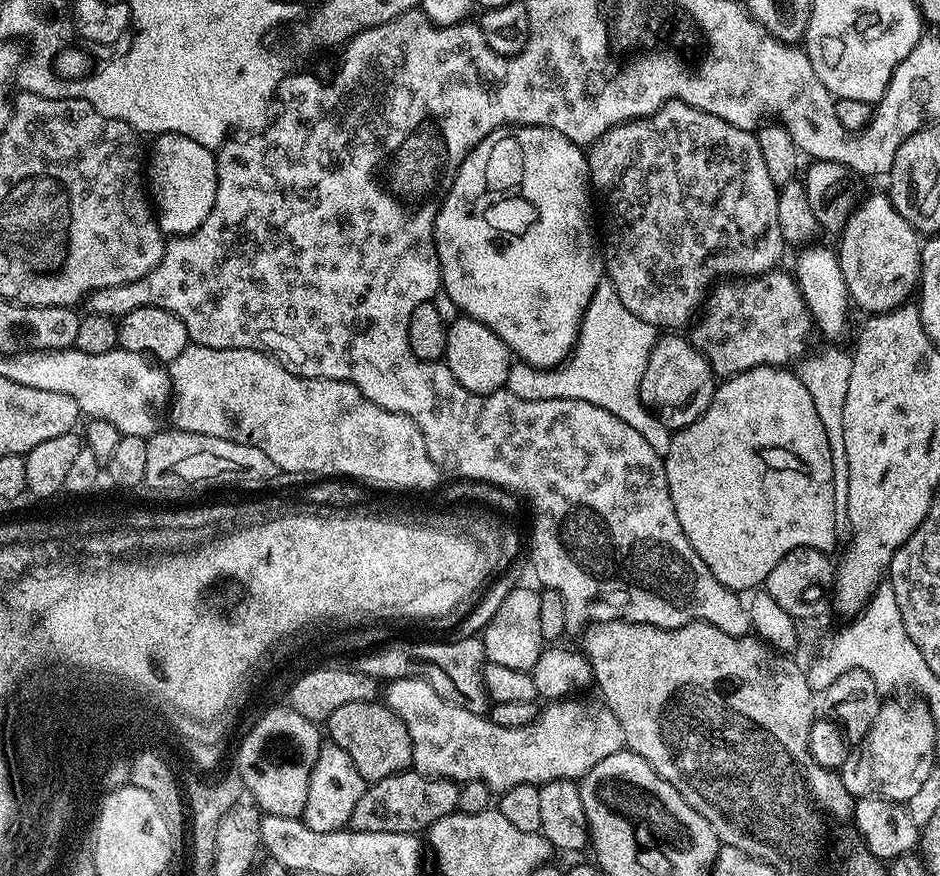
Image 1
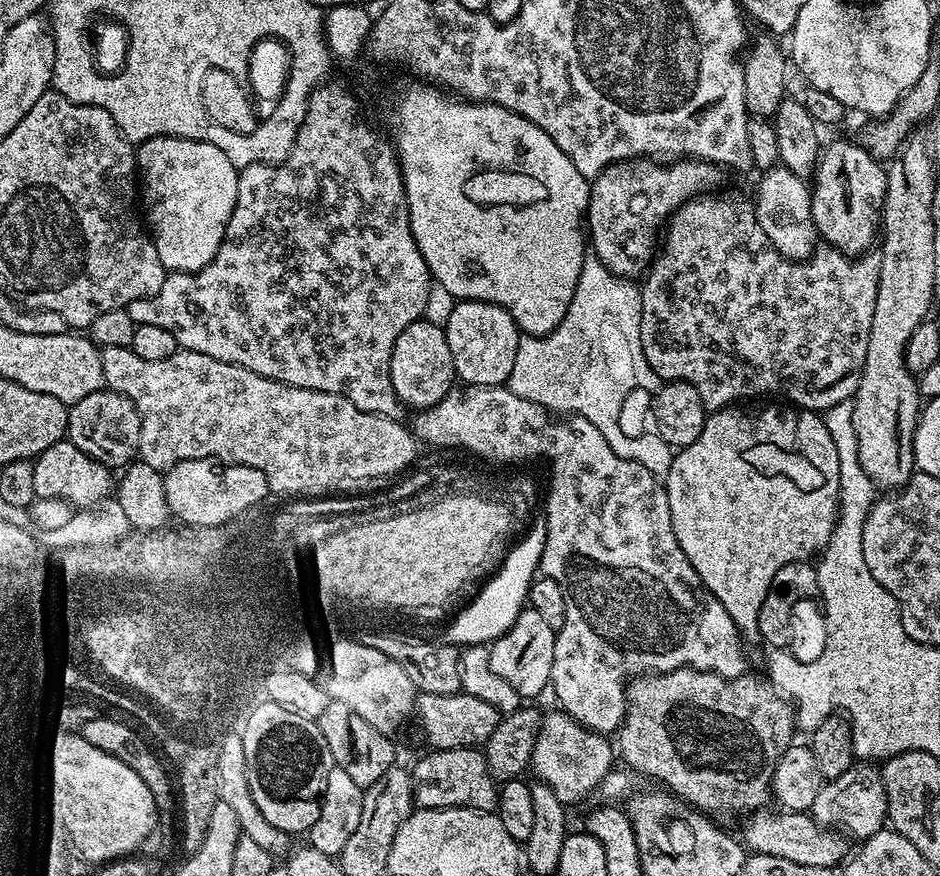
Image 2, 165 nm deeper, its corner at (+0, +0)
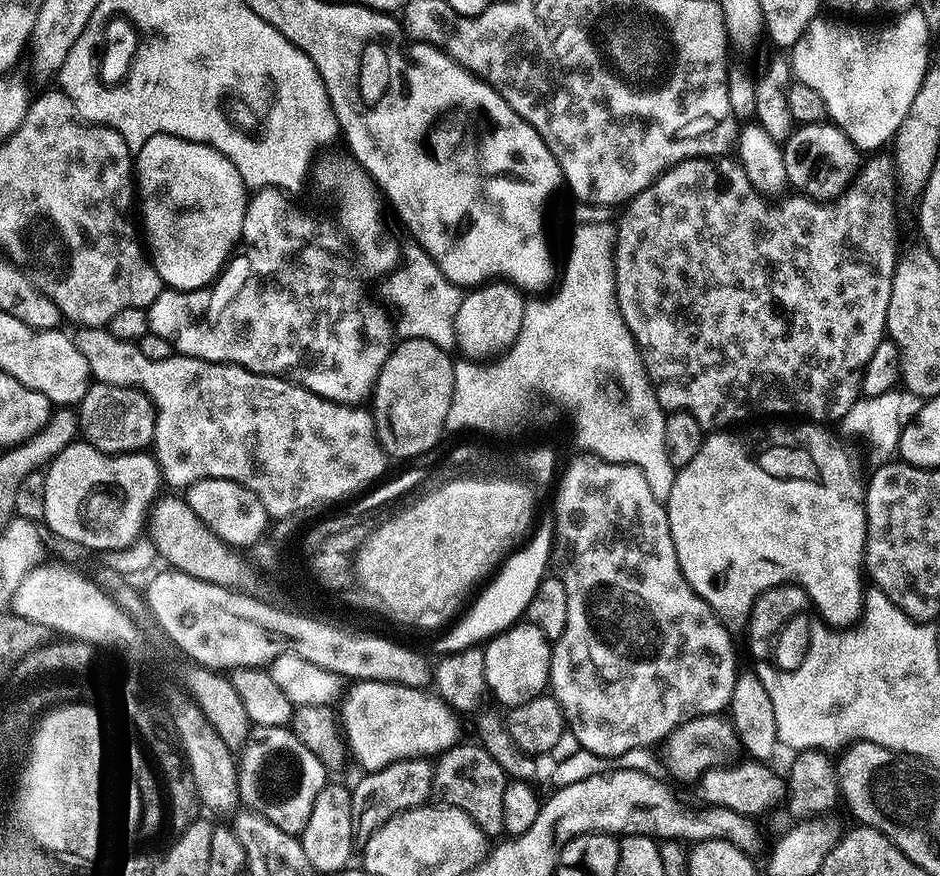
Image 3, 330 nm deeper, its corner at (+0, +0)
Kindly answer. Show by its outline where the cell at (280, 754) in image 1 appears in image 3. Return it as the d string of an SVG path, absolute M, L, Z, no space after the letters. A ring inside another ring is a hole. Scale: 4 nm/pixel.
M291 727L265 728L260 741L249 743L243 749L238 766L240 777L239 799L255 812L260 812L278 830L286 830L299 837L310 822L310 810L314 810L314 798L318 798L330 772L323 763L299 740Z

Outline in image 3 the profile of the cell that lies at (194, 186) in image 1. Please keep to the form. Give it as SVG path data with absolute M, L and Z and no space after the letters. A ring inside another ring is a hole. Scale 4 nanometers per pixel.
M158 134L135 153L134 184L138 189L138 212L140 208L140 216L144 219L142 236L161 285L177 288L180 292L209 287L237 251L241 243L242 222L248 209L250 192L245 188L242 174L238 174L234 162L209 144Z

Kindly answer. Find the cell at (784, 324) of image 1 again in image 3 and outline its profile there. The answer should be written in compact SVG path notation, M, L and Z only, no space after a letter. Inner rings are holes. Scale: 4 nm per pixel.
M880 150L880 151L877 151L877 152L876 152L876 153L875 153L875 154L872 154L872 155L869 155L869 156L872 156L872 157L870 157L870 158L869 158L869 160L868 160L868 161L866 161L866 162L865 162L865 164L864 164L864 161L863 161L863 163L861 163L861 164L860 164L860 165L859 165L859 167L857 167L857 169L856 169L856 174L855 174L855 176L853 176L853 178L852 178L852 181L850 181L850 182L849 182L849 183L848 183L848 185L847 185L847 186L845 186L845 188L844 188L844 191L843 191L843 192L841 192L841 193L840 193L840 195L839 195L839 196L837 196L837 197L835 197L835 198L833 198L833 199L830 199L830 200L825 200L825 201L822 201L822 200L818 200L818 199L815 199L815 198L813 198L813 197L811 197L811 196L805 196L805 195L803 195L803 194L791 194L791 195L792 195L792 196L788 196L788 197L786 197L786 198L785 198L785 200L780 200L780 201L778 201L778 202L777 202L777 204L771 204L771 202L770 202L770 201L768 201L768 200L771 200L771 199L769 199L769 197L768 197L768 196L767 196L767 195L765 195L765 193L762 193L762 192L757 192L757 191L756 191L756 190L755 190L755 188L754 188L754 187L753 187L753 185L752 185L752 183L751 183L751 182L750 182L750 178L746 178L746 170L745 170L745 169L744 169L744 168L743 168L743 167L742 167L742 165L740 165L740 164L739 164L739 163L738 163L738 162L737 162L737 161L736 161L736 160L735 160L735 159L732 159L732 160L728 160L728 159L729 159L729 158L720 158L720 159L717 159L717 160L715 160L715 159L712 159L712 158L697 158L697 159L695 159L695 160L680 160L680 161L679 161L679 162L678 162L678 163L676 163L676 164L674 164L674 165L672 165L672 167L670 167L670 168L668 168L668 169L666 169L666 170L665 170L665 171L664 171L664 173L663 173L663 174L661 174L661 176L658 176L658 177L656 177L656 180L655 180L655 181L654 181L654 182L653 182L653 183L652 183L652 184L651 184L651 185L650 185L650 186L646 186L646 190L642 190L642 191L641 191L641 192L640 192L640 193L638 193L638 194L637 194L637 196L634 196L634 197L632 197L632 199L631 199L631 200L629 200L629 201L627 201L627 203L625 203L625 204L624 204L624 205L623 205L623 208L622 208L622 211L624 211L624 213L622 213L622 214L621 214L621 216L620 216L620 220L619 220L619 216L618 216L618 219L617 219L617 220L616 220L616 221L615 221L615 226L616 226L616 245L615 245L615 246L614 246L614 248L613 248L613 250L612 250L612 261L613 261L613 262L614 262L614 278L615 278L615 279L616 279L616 301L617 301L617 302L618 302L618 310L619 310L619 311L620 311L620 313L621 313L621 314L622 314L622 318L623 318L623 319L624 319L624 321L625 321L625 322L626 322L626 326L627 326L627 327L628 327L628 329L629 329L629 330L630 330L630 334L631 334L631 335L632 335L632 337L633 337L633 338L635 338L635 340L636 340L636 347L637 347L637 349L638 349L638 355L639 355L639 358L640 358L640 360L641 360L641 361L642 361L642 362L643 362L643 363L644 363L644 372L645 372L645 373L646 373L646 375L648 375L648 381L650 381L650 383L652 383L652 390L653 390L653 392L654 392L654 394L655 394L655 395L656 395L656 401L657 401L657 402L659 402L659 404L660 404L660 406L661 406L661 408L663 408L663 409L664 409L664 411L665 411L665 413L668 413L668 414L673 414L673 413L676 413L676 412L685 412L685 413L686 413L686 414L690 414L690 415L691 415L691 416L692 416L692 417L693 417L693 418L694 418L694 422L698 422L698 426L702 426L702 427L703 427L703 428L704 428L704 431L705 431L705 433L708 433L708 434L711 434L711 433L713 433L713 432L719 432L719 431L721 431L721 430L728 430L728 429L731 429L731 428L732 428L732 427L733 427L733 426L736 426L736 423L738 423L738 422L739 422L739 420L748 420L748 419L750 419L750 418L751 418L751 416L768 416L768 415L770 415L770 414L771 414L771 412L781 412L781 414L782 414L782 415L784 415L784 416L800 416L800 417L796 417L796 418L803 418L803 419L804 419L804 420L805 420L805 421L808 421L808 422L817 422L817 421L816 421L816 420L836 420L836 422L840 422L840 421L843 421L843 418L844 418L844 415L845 415L845 414L846 414L846 413L847 413L847 412L848 412L848 411L849 411L849 410L850 410L850 406L854 406L854 402L855 402L855 401L856 401L856 399L857 399L857 398L858 398L858 397L859 397L859 396L860 396L860 395L861 395L861 391L860 391L860 378L861 378L861 373L860 373L860 371L861 371L861 370L862 370L862 369L863 369L863 368L864 368L864 366L865 366L865 364L866 364L866 362L868 362L868 361L869 361L869 360L870 360L870 354L874 354L874 350L878 350L878 346L879 346L879 345L880 345L880 344L881 344L881 342L883 342L883 340L884 340L884 339L885 339L885 338L886 338L886 333L887 333L887 330L888 330L888 327L887 327L887 326L886 326L886 310L887 310L887 309L888 309L888 306L889 306L889 304L890 304L890 286L891 286L891 285L892 285L892 278L893 278L893 276L894 276L894 270L895 270L895 269L896 269L896 262L897 262L897 259L898 259L898 251L897 251L897 252L896 252L896 196L897 196L897 197L898 197L898 185L897 185L897 182L896 182L896 162L895 162L895 159L893 159L893 157L892 157L892 156L891 156L891 155L889 155L889 153L888 153L888 156L887 156L887 154L886 154L886 153L887 153L887 151L884 151L884 150Z

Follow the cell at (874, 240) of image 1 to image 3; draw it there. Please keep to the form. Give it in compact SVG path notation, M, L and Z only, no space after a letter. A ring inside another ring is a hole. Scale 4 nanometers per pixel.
M831 122L802 124L793 127L788 139L783 141L784 161L788 184L797 193L818 200L830 200L840 195L852 181L858 167L858 150L849 142L842 129Z

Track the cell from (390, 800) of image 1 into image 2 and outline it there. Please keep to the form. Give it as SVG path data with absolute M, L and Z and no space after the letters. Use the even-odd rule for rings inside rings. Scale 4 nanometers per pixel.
M479 747L475 748L438 748L435 750L425 751L425 756L417 762L416 765L411 765L410 771L412 773L412 799L417 809L421 808L473 808L479 812L495 812L496 797L498 795L498 781L492 776L490 766L486 762L483 751Z

